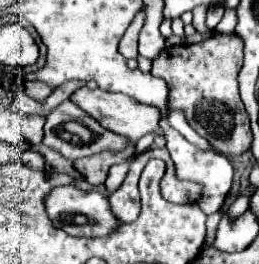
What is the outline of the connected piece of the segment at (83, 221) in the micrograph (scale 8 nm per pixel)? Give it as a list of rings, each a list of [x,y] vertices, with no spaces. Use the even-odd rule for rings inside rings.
[[[72,185],[54,187],[52,193],[46,197],[46,211],[56,227],[62,227],[66,233],[76,237],[108,237],[120,227],[120,221],[114,217],[106,195],[96,191],[82,191]]]

